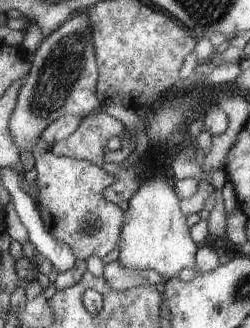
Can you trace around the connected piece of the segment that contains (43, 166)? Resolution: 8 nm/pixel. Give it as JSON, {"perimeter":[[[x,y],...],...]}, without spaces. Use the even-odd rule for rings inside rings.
{"perimeter":[[[44,140],[36,144],[32,156],[38,190],[36,210],[44,224],[44,230],[54,240],[70,246],[76,258],[88,260],[90,256],[98,256],[102,260],[104,254],[116,248],[118,232],[122,232],[122,210],[104,196],[104,190],[110,188],[116,178],[92,162],[54,156]],[[38,146],[42,148],[38,150]]]}

